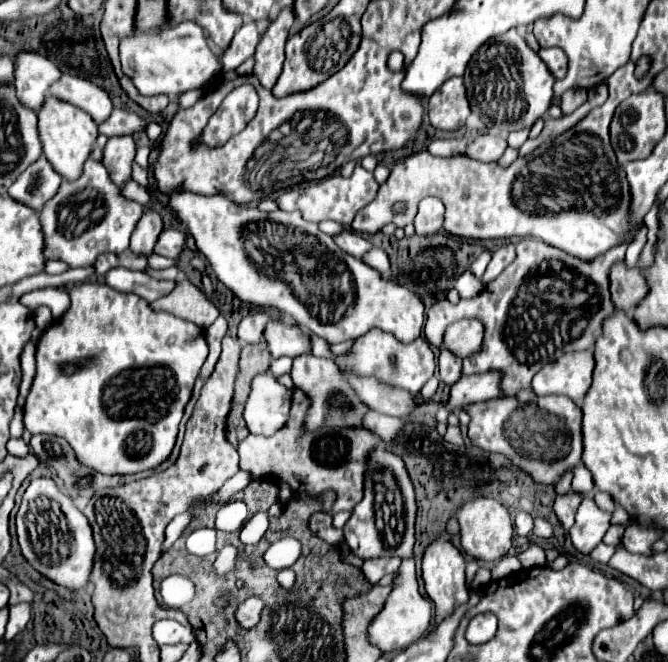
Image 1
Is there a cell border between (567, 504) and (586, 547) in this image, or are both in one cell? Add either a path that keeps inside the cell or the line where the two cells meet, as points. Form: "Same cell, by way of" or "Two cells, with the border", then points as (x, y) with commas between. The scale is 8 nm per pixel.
Two cells, with the border (568, 533), (570, 532), (570, 529), (575, 525), (576, 513), (578, 507), (580, 506), (580, 503), (583, 501), (583, 496)

